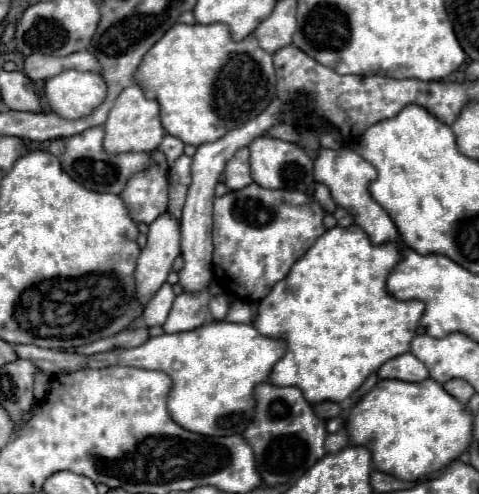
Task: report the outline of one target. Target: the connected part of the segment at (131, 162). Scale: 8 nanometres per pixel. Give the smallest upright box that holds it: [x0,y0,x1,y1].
[59,127,151,193]

